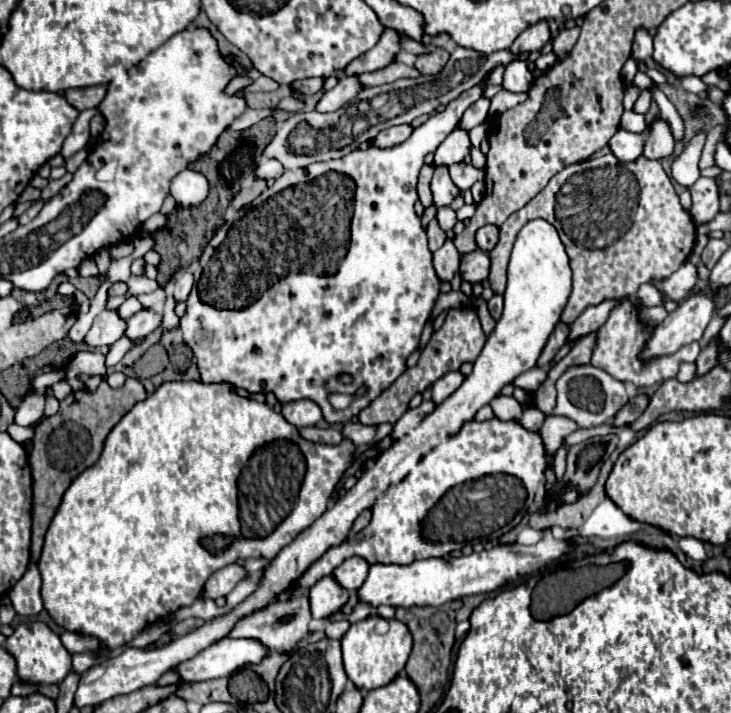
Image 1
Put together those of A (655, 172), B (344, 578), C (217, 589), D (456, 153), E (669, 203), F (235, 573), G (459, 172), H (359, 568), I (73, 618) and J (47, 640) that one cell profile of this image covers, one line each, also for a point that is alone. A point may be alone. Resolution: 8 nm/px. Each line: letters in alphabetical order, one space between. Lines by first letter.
A E
B H
C F
D
G
I
J

